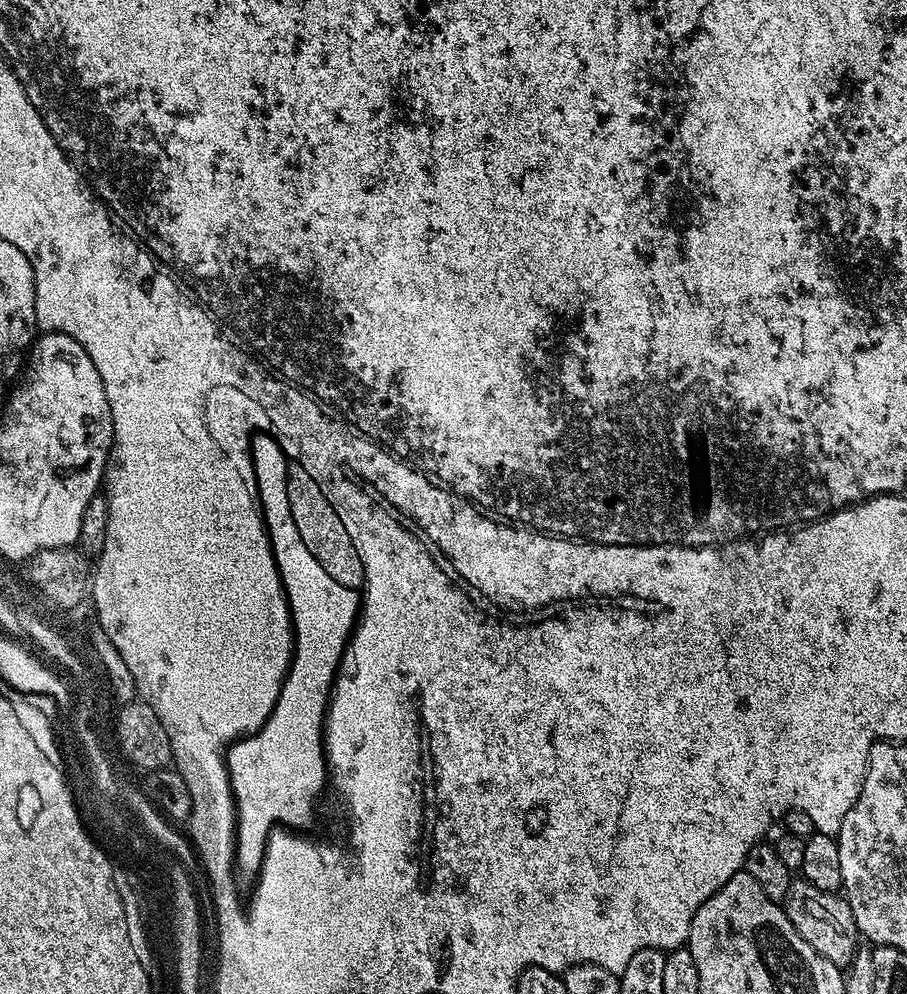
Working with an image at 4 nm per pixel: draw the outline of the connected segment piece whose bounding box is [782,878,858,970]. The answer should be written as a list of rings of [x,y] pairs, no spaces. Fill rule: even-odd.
[[[796,878],[793,879],[788,896],[782,901],[782,907],[794,930],[798,930],[798,934],[802,934],[802,938],[810,942],[818,954],[822,954],[822,958],[834,962],[841,970],[847,969],[858,947],[858,933],[854,914],[843,895],[818,890],[818,886],[810,886],[810,882]]]

